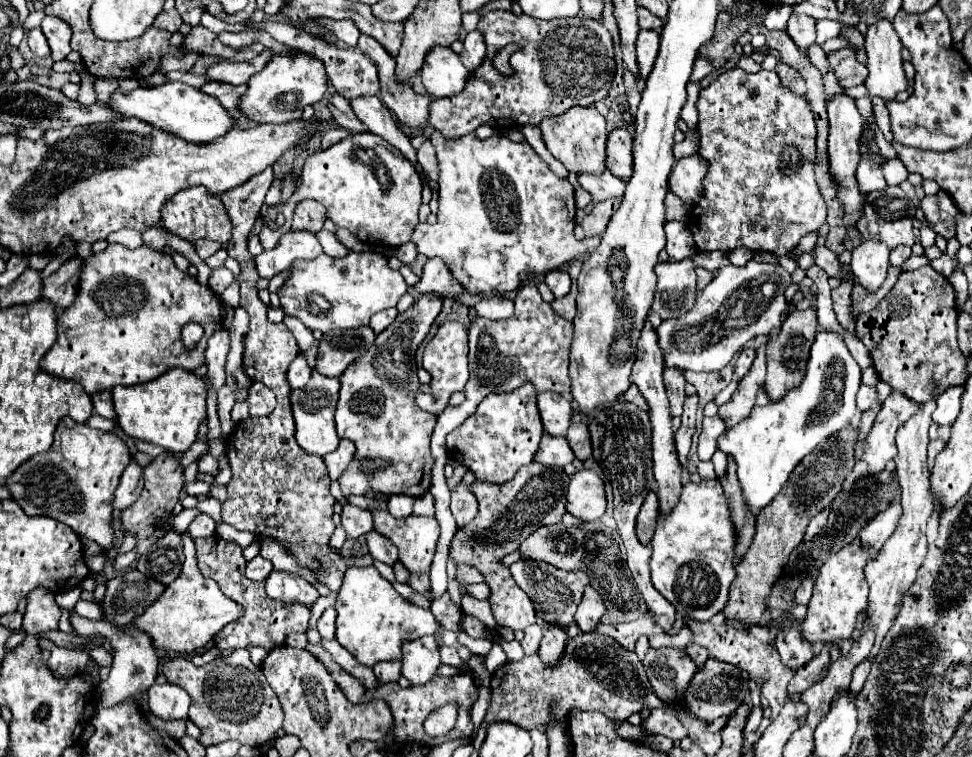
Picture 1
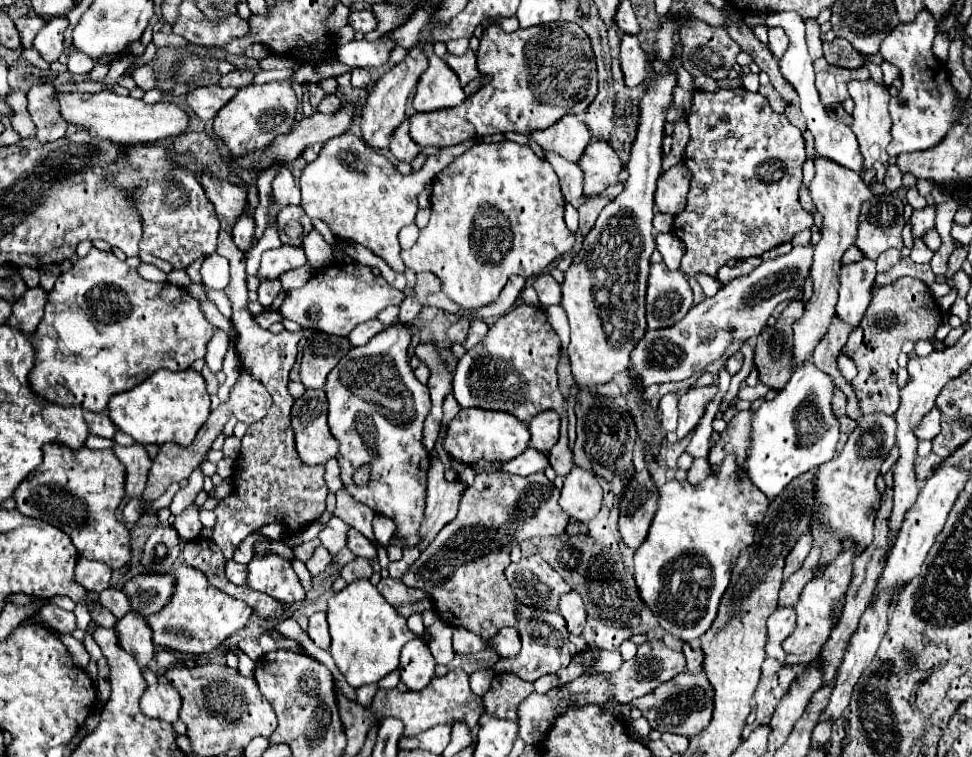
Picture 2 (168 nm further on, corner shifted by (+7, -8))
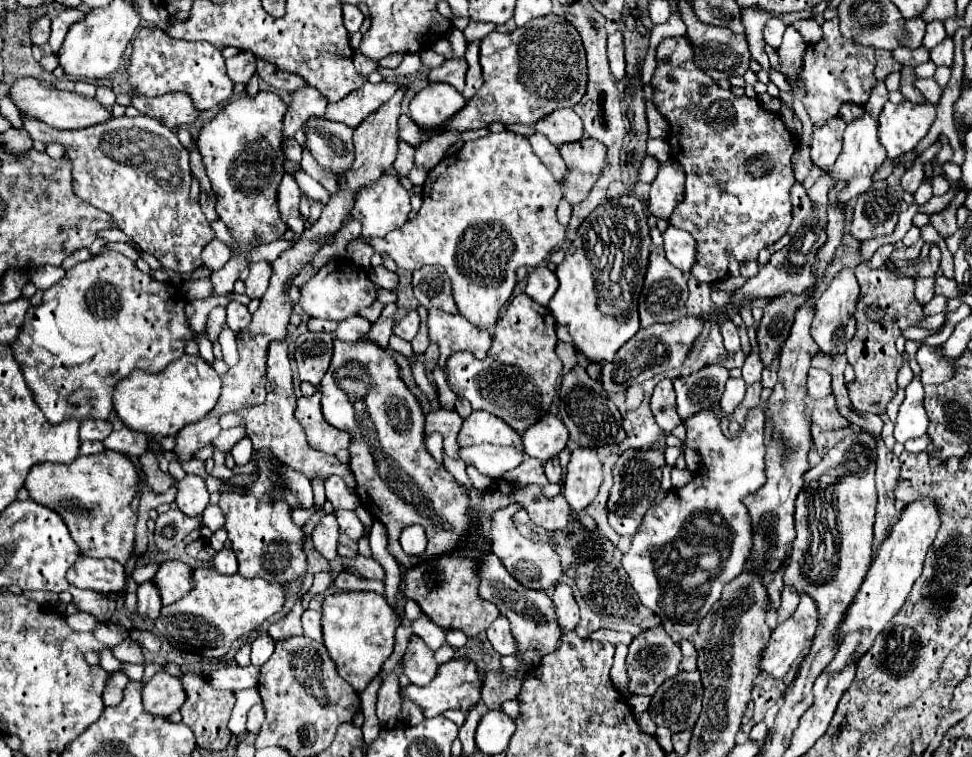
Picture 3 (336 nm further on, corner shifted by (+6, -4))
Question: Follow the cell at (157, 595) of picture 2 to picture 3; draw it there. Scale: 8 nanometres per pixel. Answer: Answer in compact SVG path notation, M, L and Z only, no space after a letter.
M166 560L158 568L154 580L160 590L162 604L174 604L192 590L192 566L178 560Z

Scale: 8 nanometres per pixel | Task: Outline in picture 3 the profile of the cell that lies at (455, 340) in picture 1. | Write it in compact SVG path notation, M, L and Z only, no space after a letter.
M444 408L430 412L426 416L426 434L440 432L444 436L444 452L452 458L458 458L458 442L456 436L460 432L462 418L456 412L448 412Z

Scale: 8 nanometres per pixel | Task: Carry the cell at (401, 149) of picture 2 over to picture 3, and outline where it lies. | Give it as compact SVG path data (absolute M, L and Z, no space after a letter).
M400 142L398 144L398 156L394 160L394 170L400 176L408 176L412 166L414 166L414 148L406 142Z

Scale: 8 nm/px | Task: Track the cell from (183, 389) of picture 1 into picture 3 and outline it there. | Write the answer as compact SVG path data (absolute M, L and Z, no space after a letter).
M184 354L176 362L170 362L170 366L166 366L158 374L136 370L128 378L118 382L114 390L114 408L122 418L122 422L132 430L152 434L152 436L176 436L186 424L192 424L204 418L216 406L218 398L220 398L220 378L214 372L214 368L208 362L204 362L200 356Z

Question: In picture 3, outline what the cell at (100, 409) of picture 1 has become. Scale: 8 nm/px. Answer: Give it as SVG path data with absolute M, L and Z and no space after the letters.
M86 420L80 424L80 438L88 442L104 440L112 432L112 424L108 420Z

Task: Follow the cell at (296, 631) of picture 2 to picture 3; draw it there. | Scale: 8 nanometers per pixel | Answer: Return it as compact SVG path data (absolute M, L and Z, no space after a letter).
M264 632L252 642L252 664L262 666L274 652L274 640Z

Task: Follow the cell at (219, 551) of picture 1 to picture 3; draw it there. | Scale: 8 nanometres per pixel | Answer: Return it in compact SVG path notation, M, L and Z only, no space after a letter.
M198 538L198 540L194 540L192 544L186 546L186 554L190 554L192 558L196 558L200 562L208 562L216 552L212 550L212 546L206 538Z

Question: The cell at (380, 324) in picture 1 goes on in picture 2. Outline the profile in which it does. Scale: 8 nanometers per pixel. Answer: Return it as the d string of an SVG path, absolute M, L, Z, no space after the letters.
M375 318L375 320L367 320L367 322L359 324L359 326L355 326L355 330L351 332L351 336L347 336L347 338L351 338L349 342L351 342L353 346L363 346L363 344L367 344L375 334L379 334L383 328L385 328L385 326L383 326L377 318Z

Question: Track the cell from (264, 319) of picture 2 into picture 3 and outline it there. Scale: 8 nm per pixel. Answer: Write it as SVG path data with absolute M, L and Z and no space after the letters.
M230 302L226 306L226 312L228 312L228 326L236 332L240 328L244 328L248 322L250 322L250 312L244 304L238 304L238 302Z

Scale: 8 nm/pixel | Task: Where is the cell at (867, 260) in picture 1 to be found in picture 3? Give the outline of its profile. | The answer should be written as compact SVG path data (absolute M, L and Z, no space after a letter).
M842 270L832 284L822 292L822 296L814 302L814 320L810 326L810 334L814 342L820 346L820 352L826 356L838 356L844 354L848 340L854 336L856 320L852 318L856 310L856 302L860 296L860 286L856 282L854 270Z

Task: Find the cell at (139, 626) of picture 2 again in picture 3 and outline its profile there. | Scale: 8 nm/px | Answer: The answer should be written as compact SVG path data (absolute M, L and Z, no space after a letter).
M146 580L138 586L138 614L156 620L160 616L160 608L160 592L156 590L156 586L152 586L152 580Z

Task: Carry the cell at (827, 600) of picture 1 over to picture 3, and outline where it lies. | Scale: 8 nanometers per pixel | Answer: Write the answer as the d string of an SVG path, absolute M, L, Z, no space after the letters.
M802 594L796 612L786 622L772 630L768 646L760 654L762 672L772 678L786 676L790 664L810 650L816 628L818 628L816 604L812 602L812 598Z

